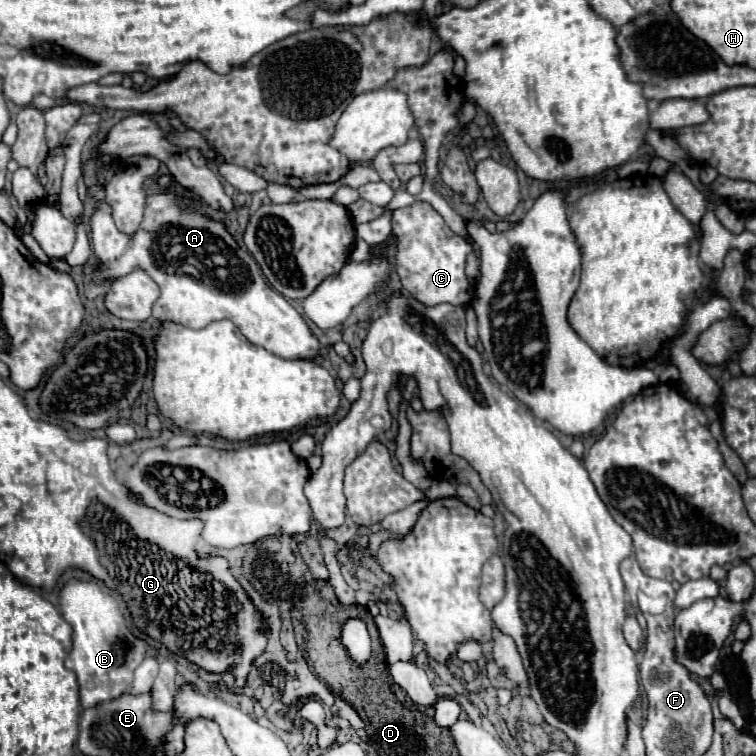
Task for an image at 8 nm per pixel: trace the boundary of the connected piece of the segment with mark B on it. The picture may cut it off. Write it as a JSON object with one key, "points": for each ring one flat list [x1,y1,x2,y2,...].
{"points":[[72,577,60,589,58,603,62,617,72,625,72,651,66,657,66,667,78,677,82,707,94,707,130,691,134,669,144,661,148,645,130,631,122,609,122,597,98,579,82,581]]}

